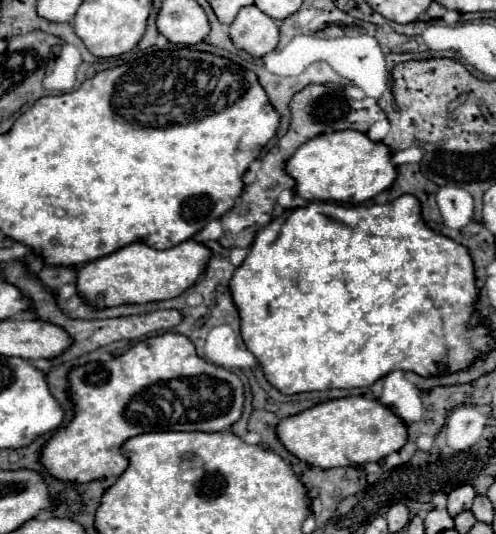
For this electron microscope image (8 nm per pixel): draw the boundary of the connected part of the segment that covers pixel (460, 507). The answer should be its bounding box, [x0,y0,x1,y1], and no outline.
[448,486,476,518]

